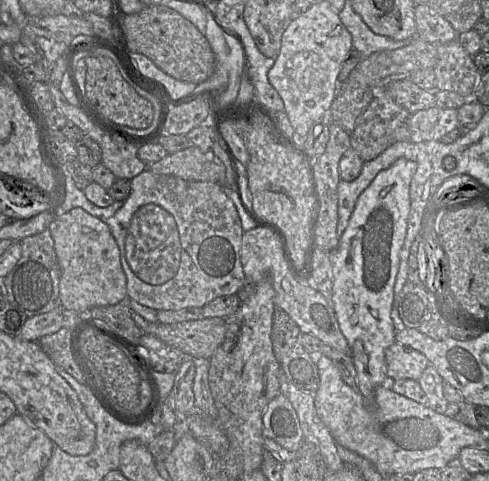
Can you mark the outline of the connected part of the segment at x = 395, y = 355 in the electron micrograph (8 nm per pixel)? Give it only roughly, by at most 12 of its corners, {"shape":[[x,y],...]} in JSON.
{"shape":[[399,343],[385,350],[388,380],[419,380],[430,364]]}

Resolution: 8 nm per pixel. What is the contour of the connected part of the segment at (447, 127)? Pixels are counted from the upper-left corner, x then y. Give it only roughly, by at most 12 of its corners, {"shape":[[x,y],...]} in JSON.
{"shape":[[457,109],[410,114],[409,141],[440,140],[460,126]]}

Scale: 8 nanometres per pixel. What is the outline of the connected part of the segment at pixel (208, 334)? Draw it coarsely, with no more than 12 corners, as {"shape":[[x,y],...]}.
{"shape":[[132,311],[145,335],[185,356],[210,359],[223,343],[226,318],[149,322]]}

